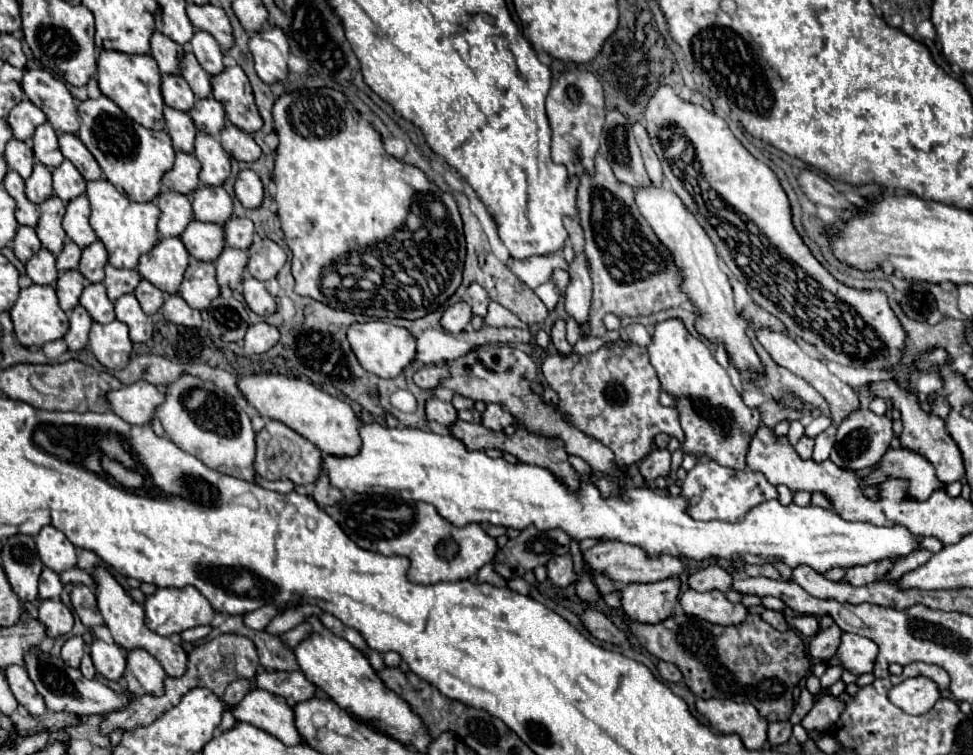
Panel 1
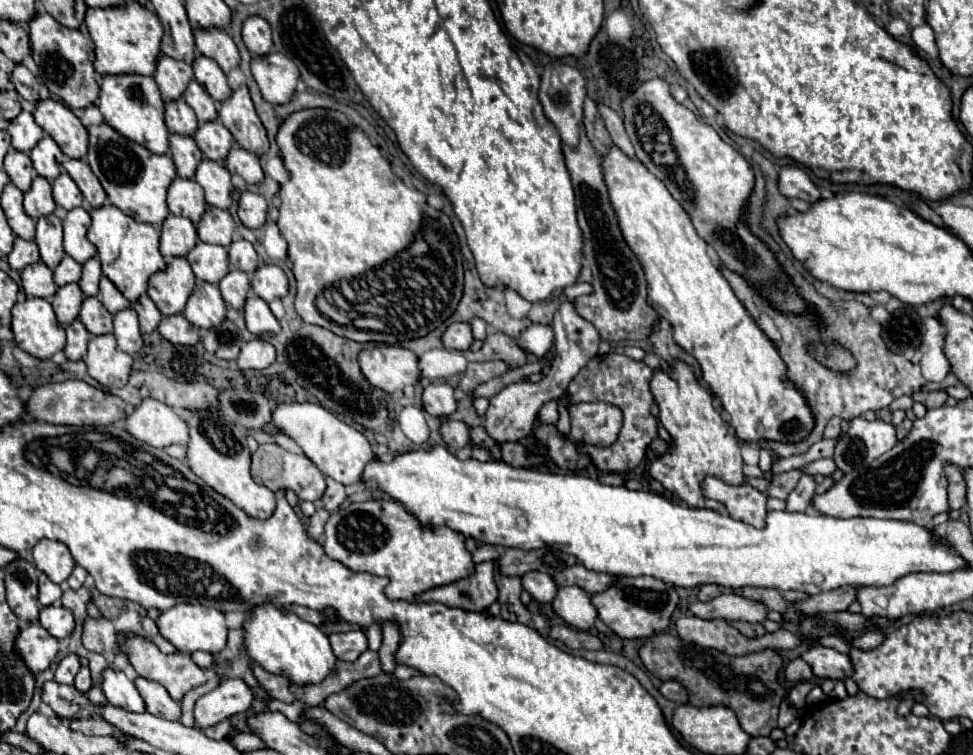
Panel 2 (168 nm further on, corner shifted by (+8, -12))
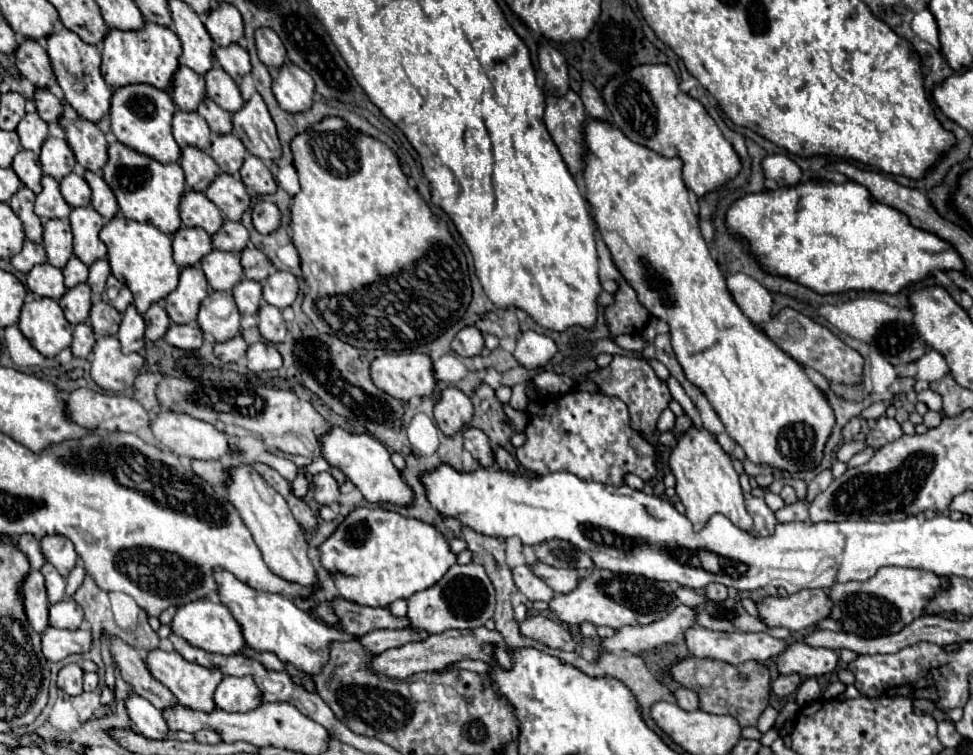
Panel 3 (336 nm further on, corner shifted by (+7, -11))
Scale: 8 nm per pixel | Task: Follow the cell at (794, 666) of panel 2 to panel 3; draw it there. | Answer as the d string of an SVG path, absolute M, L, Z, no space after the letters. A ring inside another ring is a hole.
M788 674L788 676L778 676L772 684L772 690L776 696L784 698L784 696L790 696L798 690L798 686L802 684L802 678L800 674Z

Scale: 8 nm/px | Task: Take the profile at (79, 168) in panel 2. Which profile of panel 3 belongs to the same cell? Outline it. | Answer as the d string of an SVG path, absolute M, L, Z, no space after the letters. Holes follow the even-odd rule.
M86 170L84 172L84 180L88 182L88 186L92 186L92 206L94 210L104 216L106 220L110 220L116 212L118 212L118 202L112 194L112 190L108 188L108 184L102 180L100 174Z

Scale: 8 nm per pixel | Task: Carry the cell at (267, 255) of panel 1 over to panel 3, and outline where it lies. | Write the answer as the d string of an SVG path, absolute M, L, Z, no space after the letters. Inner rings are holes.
M276 270L262 282L262 296L268 304L276 308L290 306L298 296L298 280L294 274Z

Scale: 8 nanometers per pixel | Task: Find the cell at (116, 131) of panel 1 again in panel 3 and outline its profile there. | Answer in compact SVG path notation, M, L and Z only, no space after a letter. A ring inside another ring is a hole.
M122 142L108 144L108 162L102 168L102 178L114 192L120 212L136 222L152 224L158 230L172 234L180 228L178 200L184 192L184 172L180 164L162 164L146 154L140 154Z

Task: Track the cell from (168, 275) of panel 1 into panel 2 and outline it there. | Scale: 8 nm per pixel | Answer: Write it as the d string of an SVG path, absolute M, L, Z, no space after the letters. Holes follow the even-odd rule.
M179 257L167 265L167 271L159 271L159 275L151 277L147 295L163 315L179 315L183 313L193 289L195 273L189 261Z

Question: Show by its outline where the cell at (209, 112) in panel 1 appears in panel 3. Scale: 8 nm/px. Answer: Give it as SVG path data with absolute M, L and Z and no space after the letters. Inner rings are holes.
M216 134L212 136L212 146L210 146L210 156L214 162L220 166L222 172L238 176L238 170L246 158L246 148L236 138L236 134Z

